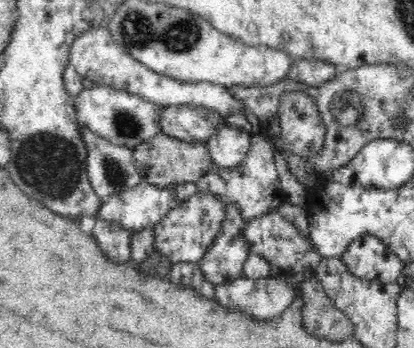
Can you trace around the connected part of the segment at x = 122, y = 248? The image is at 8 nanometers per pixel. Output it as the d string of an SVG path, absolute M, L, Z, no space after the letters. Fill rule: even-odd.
M99 219L95 222L93 237L97 239L97 245L109 257L113 263L127 263L129 253L131 253L131 236L132 231L125 229L118 223Z

